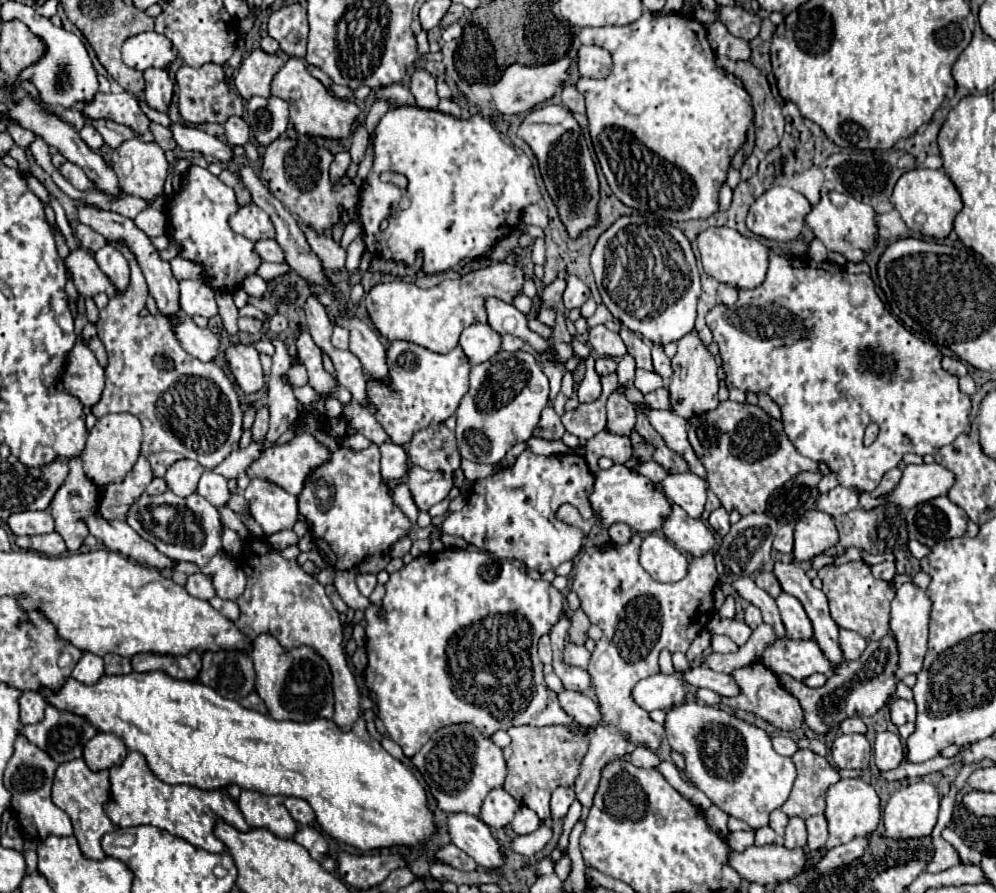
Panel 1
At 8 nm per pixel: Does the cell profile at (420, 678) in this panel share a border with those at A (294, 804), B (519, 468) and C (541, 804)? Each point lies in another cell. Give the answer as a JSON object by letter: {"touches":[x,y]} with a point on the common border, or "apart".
{"A":"apart","B":{"touches":[492,556]},"C":{"touches":[540,726]}}

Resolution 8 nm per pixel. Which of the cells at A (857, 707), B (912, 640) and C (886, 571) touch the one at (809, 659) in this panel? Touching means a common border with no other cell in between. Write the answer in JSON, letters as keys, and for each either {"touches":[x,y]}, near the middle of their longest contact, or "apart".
{"A":{"touches":[791,676]},"B":"apart","C":"apart"}

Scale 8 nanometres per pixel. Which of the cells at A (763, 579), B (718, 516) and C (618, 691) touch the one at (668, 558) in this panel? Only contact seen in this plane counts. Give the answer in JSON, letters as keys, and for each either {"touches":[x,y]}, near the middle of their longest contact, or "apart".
{"A":"apart","B":"apart","C":{"touches":[649,573]}}

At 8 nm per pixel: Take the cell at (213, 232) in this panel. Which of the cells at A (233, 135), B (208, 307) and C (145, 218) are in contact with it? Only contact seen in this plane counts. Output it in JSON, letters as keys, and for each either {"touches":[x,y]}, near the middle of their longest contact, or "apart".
{"A":"apart","B":{"touches":[208,284]},"C":{"touches":[166,221]}}

